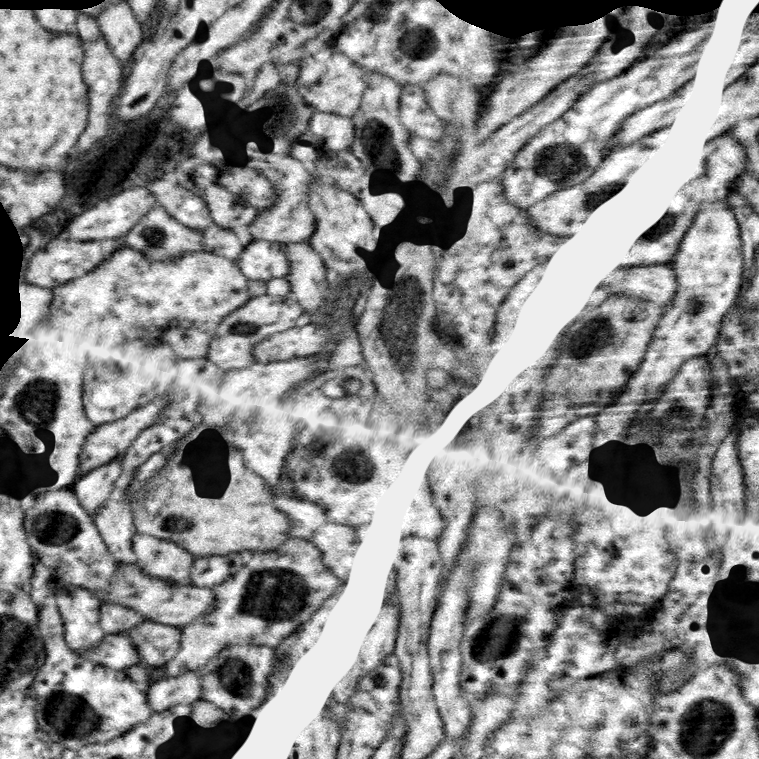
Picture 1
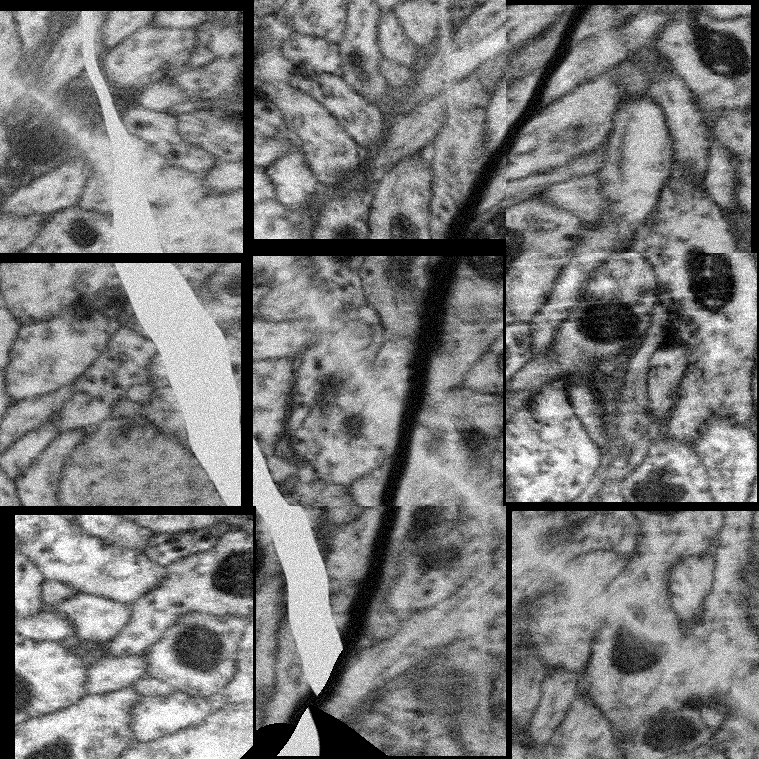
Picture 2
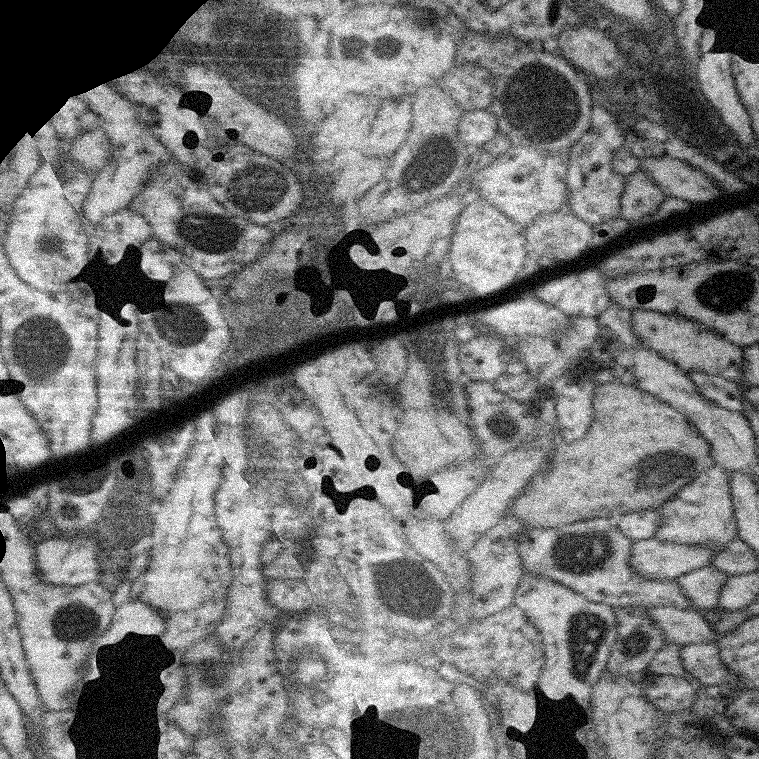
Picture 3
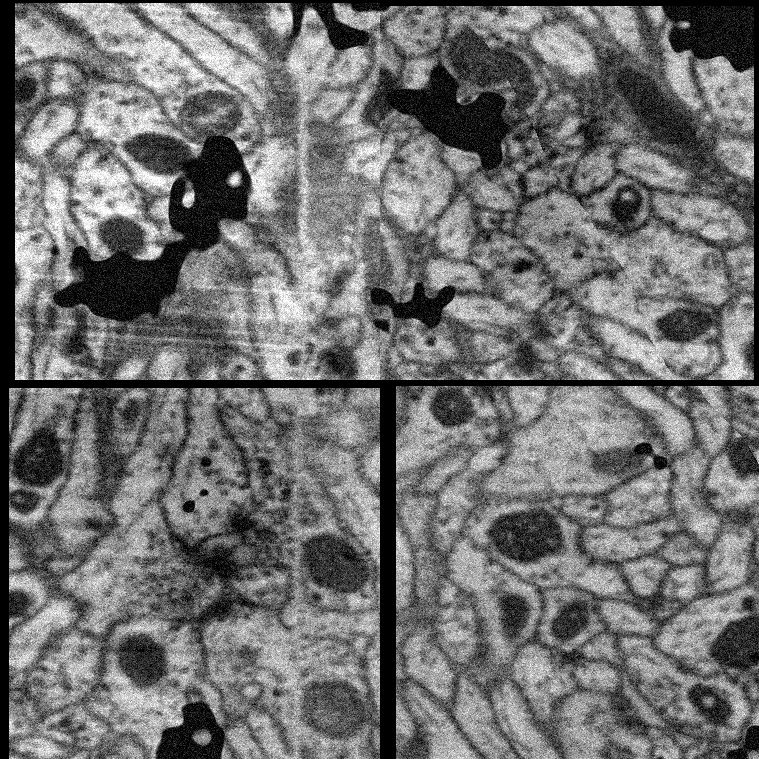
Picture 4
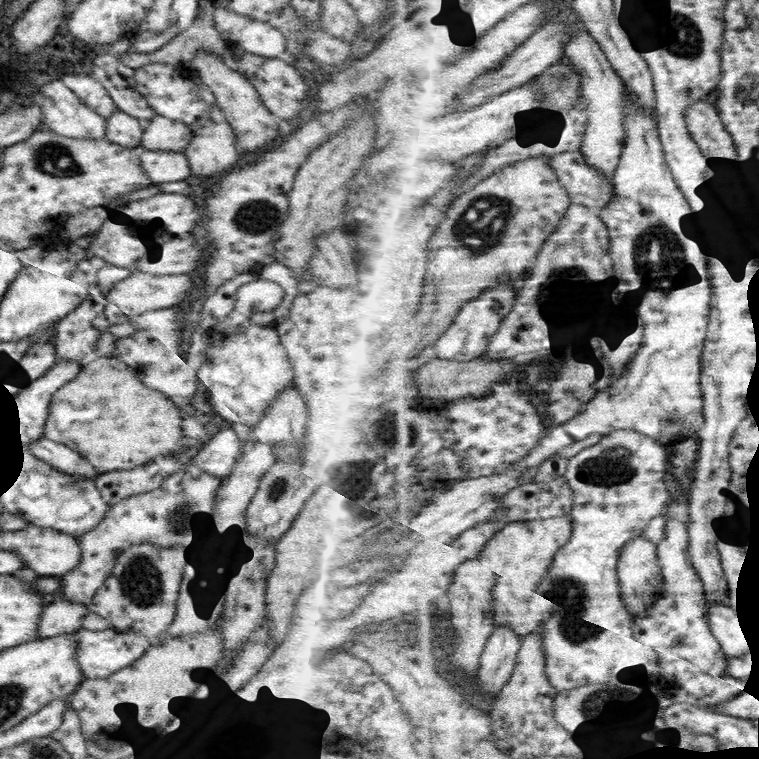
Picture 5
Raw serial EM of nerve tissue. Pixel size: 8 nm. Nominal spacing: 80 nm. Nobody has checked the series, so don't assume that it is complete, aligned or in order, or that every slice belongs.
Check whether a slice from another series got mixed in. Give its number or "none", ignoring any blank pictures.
none

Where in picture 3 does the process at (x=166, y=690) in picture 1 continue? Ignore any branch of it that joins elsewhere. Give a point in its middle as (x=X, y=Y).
(x=681, y=627)

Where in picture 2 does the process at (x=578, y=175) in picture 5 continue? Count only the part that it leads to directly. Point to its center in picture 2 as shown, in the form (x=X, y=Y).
(x=580, y=194)

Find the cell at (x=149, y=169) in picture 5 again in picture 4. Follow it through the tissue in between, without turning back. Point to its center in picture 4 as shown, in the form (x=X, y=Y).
(x=502, y=190)

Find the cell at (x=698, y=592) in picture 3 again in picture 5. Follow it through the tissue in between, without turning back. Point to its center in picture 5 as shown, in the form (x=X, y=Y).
(x=50, y=554)

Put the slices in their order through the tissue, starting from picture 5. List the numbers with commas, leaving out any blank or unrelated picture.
5, 2, 1, 4, 3

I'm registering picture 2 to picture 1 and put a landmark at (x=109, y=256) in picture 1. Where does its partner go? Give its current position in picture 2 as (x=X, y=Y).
(x=59, y=226)

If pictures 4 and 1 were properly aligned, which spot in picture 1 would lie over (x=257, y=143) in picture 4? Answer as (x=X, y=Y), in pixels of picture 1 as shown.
(x=514, y=192)

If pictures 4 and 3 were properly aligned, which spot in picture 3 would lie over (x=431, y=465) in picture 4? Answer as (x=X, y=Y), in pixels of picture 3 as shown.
(x=488, y=486)

